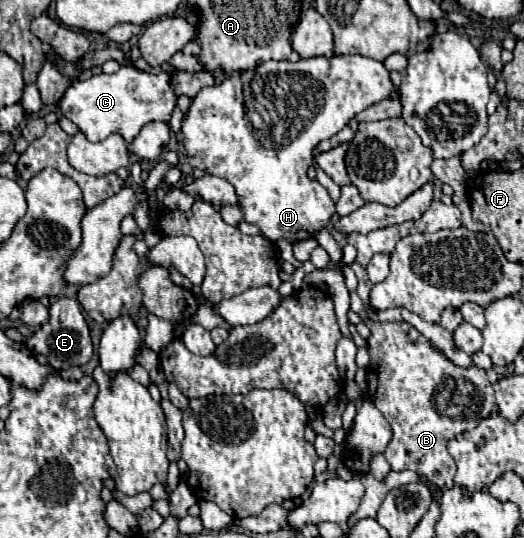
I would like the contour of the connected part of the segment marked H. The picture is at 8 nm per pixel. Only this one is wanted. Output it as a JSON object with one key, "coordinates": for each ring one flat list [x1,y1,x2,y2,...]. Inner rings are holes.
{"coordinates":[[333,55,331,59,327,57,301,59,297,63,291,63,289,73,285,63,285,75,289,77,287,97,285,93,279,93,279,97,271,101,271,109,267,109,267,115,263,115,265,109,261,109,261,125,253,127,253,123,247,117,245,85,251,83,251,79,255,77,255,71,245,71,245,81,243,81,243,73,235,73,229,79,225,79,221,85,201,89,199,95,193,99,181,129,183,145,189,155,191,167,227,179,235,187,235,193,239,197,239,209,245,221,259,227,261,235,273,243,279,239,287,239,289,243,309,239,331,219,331,215,335,213,335,203,331,201,327,189,323,189,317,181,311,181,307,177,307,169,313,165,313,149,319,145,319,141,339,133,357,113,361,113,373,103,391,99,395,93,395,85,385,65,381,61,375,61,363,55]]}

